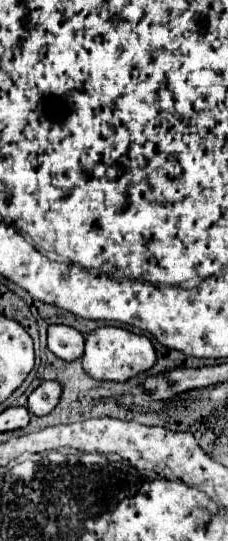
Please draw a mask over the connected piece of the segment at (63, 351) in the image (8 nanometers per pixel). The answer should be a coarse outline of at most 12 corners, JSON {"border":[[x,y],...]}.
{"border":[[51,324],[49,350],[67,362],[83,356],[83,334]]}

